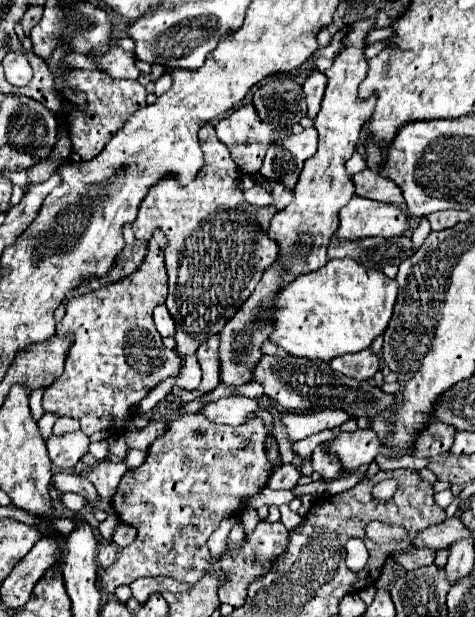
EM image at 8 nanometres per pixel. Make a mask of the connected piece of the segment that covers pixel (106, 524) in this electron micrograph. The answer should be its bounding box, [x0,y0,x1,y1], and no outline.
[99,515,118,543]

